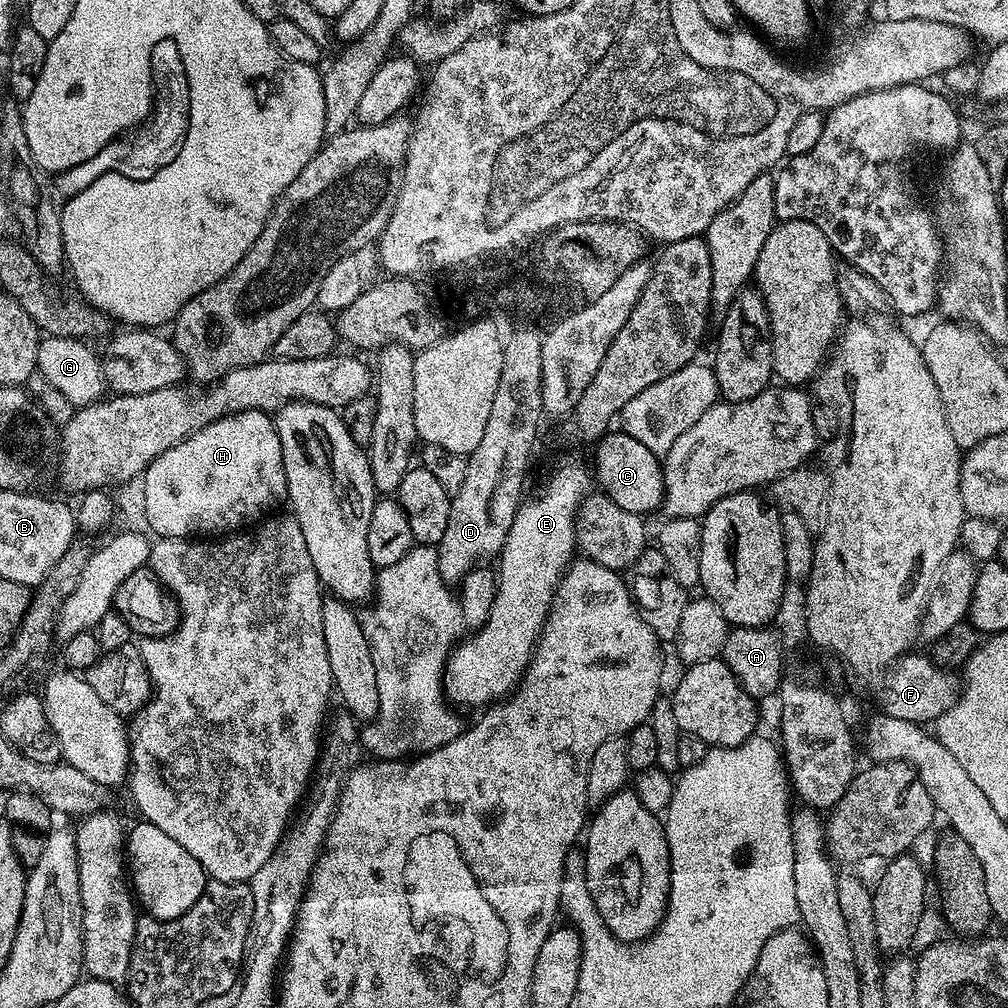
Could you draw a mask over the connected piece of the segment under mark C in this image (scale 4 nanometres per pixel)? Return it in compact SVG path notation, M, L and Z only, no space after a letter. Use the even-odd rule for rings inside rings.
M609 430L595 441L596 448L596 472L594 468L594 480L599 491L605 496L618 502L622 510L630 514L638 514L647 517L661 507L664 502L664 470L661 457L656 456L638 438L634 438L629 432L623 430Z

